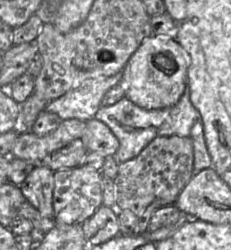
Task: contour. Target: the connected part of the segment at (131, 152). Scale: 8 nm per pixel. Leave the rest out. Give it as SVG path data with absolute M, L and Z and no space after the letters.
M187 87L179 101L168 108L145 110L124 97L114 105L101 106L94 118L106 124L116 136L119 148L114 157L118 163L124 163L137 157L157 137L188 137L194 123L200 120L200 114L190 101Z

